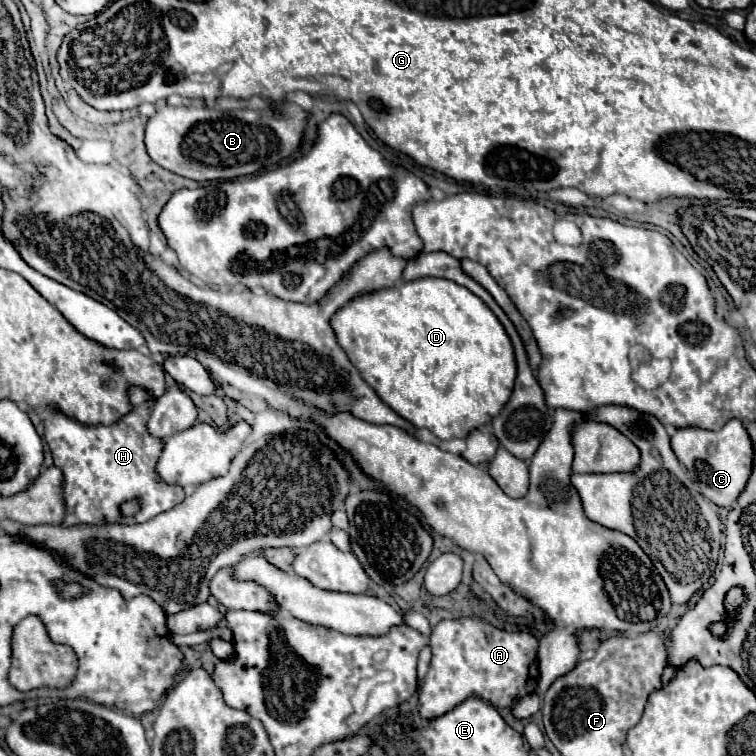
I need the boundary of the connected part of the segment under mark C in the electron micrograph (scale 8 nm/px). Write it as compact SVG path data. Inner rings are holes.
M729 420L717 432L703 428L681 428L671 438L671 448L691 472L691 478L695 480L705 498L713 500L717 506L723 508L729 508L737 502L739 494L749 482L753 468L753 444L745 426L739 420Z

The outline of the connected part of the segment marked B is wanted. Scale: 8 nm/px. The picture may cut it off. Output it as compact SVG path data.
M295 102L283 104L283 114L275 116L269 108L263 110L233 110L233 114L223 112L211 112L203 108L185 108L185 106L163 106L157 110L157 114L149 120L145 130L145 146L149 156L163 166L165 170L179 174L183 178L191 178L197 182L205 180L231 180L239 176L251 176L259 172L273 170L271 166L277 166L279 162L287 160L291 154L295 154L305 136L307 126L307 112L297 106Z

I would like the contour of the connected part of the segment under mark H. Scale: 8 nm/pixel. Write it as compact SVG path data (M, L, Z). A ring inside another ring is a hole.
M131 388L129 400L133 412L111 426L83 426L61 412L51 412L45 418L43 438L49 444L55 466L63 472L63 498L67 504L63 526L141 524L185 500L185 490L181 486L169 486L157 480L155 462L163 442L145 432L145 420L153 408L149 394L141 388ZM131 498L143 500L143 506L133 518L121 518L119 504Z

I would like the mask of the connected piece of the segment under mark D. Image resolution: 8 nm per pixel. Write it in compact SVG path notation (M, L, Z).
M421 278L421 280L413 280L413 282L401 282L399 286L387 288L387 290L357 296L331 318L331 326L337 334L337 342L345 348L347 356L353 360L353 364L357 364L365 382L381 396L381 400L389 408L393 408L399 416L403 416L407 422L411 422L415 428L427 428L441 440L465 438L473 428L477 428L477 426L489 422L493 416L497 416L501 412L501 408L509 402L509 396L513 394L513 386L515 386L515 378L517 378L517 362L515 362L515 356L513 356L513 344L511 344L503 324L497 320L497 316L477 296L473 296L467 288L453 284L451 280Z

